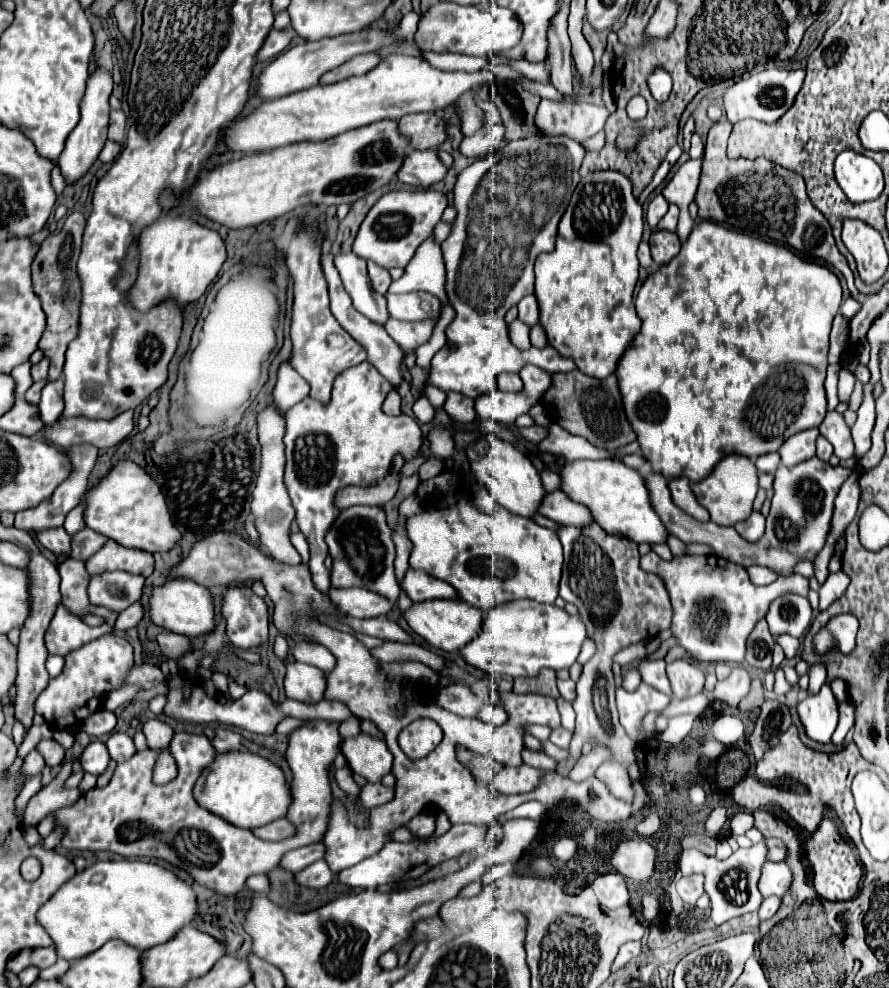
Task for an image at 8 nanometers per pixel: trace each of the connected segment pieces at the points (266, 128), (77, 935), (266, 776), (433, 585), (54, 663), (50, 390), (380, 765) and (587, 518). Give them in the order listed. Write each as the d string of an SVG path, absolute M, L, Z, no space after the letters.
M388 55L376 69L372 69L372 73L264 101L254 113L228 127L226 145L228 149L246 153L268 151L300 141L324 141L380 119L400 119L410 113L434 113L452 105L474 85L484 83L486 77L486 71L440 71L414 55Z
M122 859L122 861L100 861L96 865L90 865L82 873L76 873L76 877L72 877L70 883L62 885L62 889L56 891L56 895L48 901L48 905L44 905L44 909L38 913L38 921L40 925L44 925L44 929L48 929L50 937L54 939L58 955L66 961L78 961L92 955L110 939L122 939L124 943L140 951L162 945L170 941L182 927L190 925L196 915L198 915L198 899L194 889L184 879L176 877L162 865L150 861Z
M224 753L218 755L216 761L204 771L206 781L198 781L194 789L194 797L200 807L224 817L228 823L244 829L256 829L268 825L276 819L286 817L288 807L292 803L290 781L284 771L272 761L254 755L254 753Z
M408 569L402 581L402 587L414 603L430 601L430 599L458 599L458 593L452 585L448 585L446 581L428 577L424 573L418 573L414 569Z
M50 655L50 657L46 659L46 669L48 669L48 673L50 673L52 679L58 677L60 671L64 669L64 657L60 657L60 655Z
M62 379L58 381L48 381L42 387L42 399L40 399L40 417L46 425L52 425L58 421L64 401L62 401Z
M358 733L356 737L344 739L342 753L348 761L348 767L370 783L382 781L382 777L392 771L394 757L386 741L368 733Z
M554 491L548 493L542 501L542 515L546 515L552 521L560 521L562 525L574 525L574 527L586 527L590 523L594 523L592 513L588 511L588 507L572 501L570 497L566 497L562 491Z

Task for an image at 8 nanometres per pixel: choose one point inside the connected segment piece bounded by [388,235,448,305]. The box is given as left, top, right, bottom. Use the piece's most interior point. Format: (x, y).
(425, 272)

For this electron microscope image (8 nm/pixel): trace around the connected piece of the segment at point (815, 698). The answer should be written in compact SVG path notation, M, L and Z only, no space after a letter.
M822 687L818 695L808 695L798 703L798 715L806 735L820 743L830 743L838 727L838 701L830 687Z

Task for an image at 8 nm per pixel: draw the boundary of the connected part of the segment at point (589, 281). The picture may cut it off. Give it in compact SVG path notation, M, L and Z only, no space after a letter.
M600 171L600 173L590 173L588 177L582 177L580 185L576 187L576 193L572 195L572 201L558 225L558 239L556 239L556 249L552 253L542 253L538 255L536 259L536 265L534 265L534 273L536 273L536 299L540 301L540 325L542 329L546 331L546 337L548 337L548 345L554 347L560 357L564 359L572 359L576 363L576 367L582 371L582 373L588 373L592 377L608 377L610 373L614 373L616 369L616 363L620 359L620 355L626 351L628 343L632 341L634 333L640 329L640 318L637 315L634 306L634 290L636 287L636 281L639 278L639 260L636 257L636 251L638 251L638 243L642 239L642 229L644 227L644 219L642 219L642 207L640 203L634 199L632 195L632 185L630 181L622 175L622 173L616 173L616 171Z

